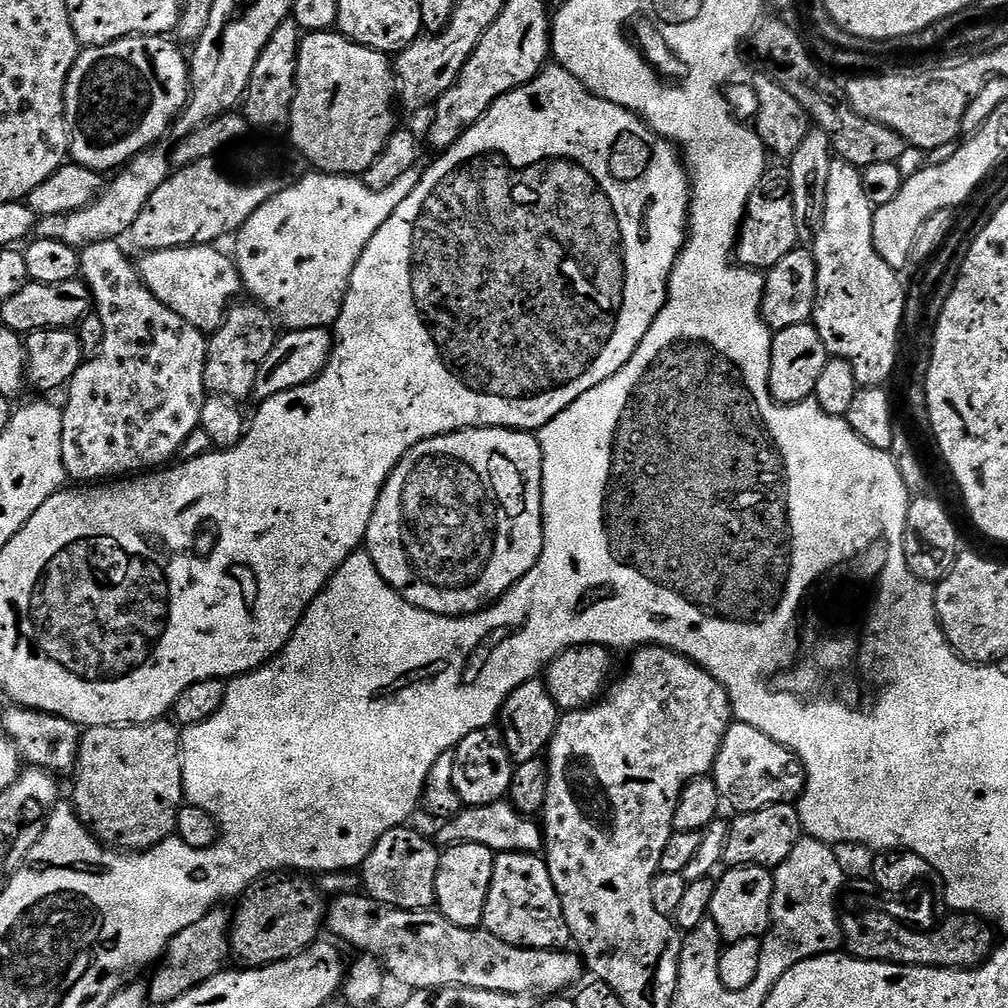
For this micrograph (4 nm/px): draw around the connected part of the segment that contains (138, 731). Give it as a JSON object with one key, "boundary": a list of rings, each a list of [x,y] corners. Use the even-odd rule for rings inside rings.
{"boundary":[[[168,718],[149,724],[115,724],[83,729],[78,767],[74,772],[76,789],[72,792],[70,803],[76,810],[76,817],[100,843],[125,852],[144,852],[175,833],[176,819],[186,804],[181,739],[181,729]]]}

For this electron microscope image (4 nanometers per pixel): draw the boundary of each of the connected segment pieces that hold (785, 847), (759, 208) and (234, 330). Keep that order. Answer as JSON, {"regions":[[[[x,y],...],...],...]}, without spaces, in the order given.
{"regions":[[[[795,803],[771,804],[762,810],[739,813],[728,825],[728,838],[724,851],[724,864],[741,868],[742,866],[758,866],[775,870],[779,864],[790,858],[790,850],[805,835],[800,821],[800,809]]],[[[784,166],[769,167],[748,199],[744,221],[740,223],[740,235],[736,237],[735,259],[745,268],[767,270],[782,262],[782,258],[797,247],[798,226],[794,222],[792,182],[788,179],[788,169]]],[[[255,302],[240,303],[233,303],[220,329],[211,333],[204,387],[209,393],[244,402],[244,399],[252,396],[254,382],[258,382],[258,370],[262,370],[262,362],[266,362],[266,354],[274,350],[278,339],[278,324],[267,308]]]]}

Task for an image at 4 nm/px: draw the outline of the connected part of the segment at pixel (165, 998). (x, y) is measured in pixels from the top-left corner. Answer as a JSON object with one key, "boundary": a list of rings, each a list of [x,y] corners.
{"boundary":[[[220,906],[212,908],[205,916],[198,918],[198,922],[180,931],[168,945],[163,958],[155,967],[156,974],[148,982],[149,1001],[153,1005],[163,1006],[166,1002],[174,1001],[223,969],[222,962],[228,958],[230,950],[232,926],[232,916],[224,913],[224,910]]]}

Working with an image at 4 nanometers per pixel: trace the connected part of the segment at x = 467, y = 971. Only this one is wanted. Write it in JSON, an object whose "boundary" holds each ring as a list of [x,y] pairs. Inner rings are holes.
{"boundary":[[[367,894],[359,895],[340,896],[327,905],[327,931],[332,931],[342,943],[357,948],[357,953],[379,960],[385,973],[405,984],[408,990],[477,988],[515,996],[541,992],[541,997],[547,998],[567,993],[585,979],[584,961],[575,951],[519,948],[489,932],[454,926],[436,910],[407,912],[405,908],[380,904]]]}

